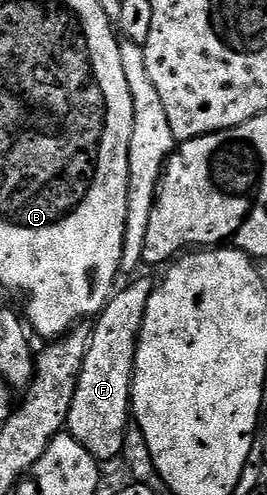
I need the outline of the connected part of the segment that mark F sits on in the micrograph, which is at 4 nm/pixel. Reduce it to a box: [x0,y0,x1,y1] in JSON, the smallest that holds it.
[66,278,155,463]

